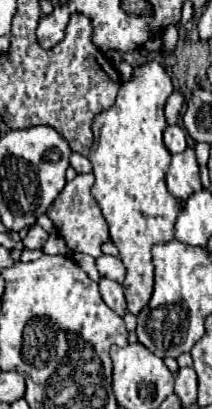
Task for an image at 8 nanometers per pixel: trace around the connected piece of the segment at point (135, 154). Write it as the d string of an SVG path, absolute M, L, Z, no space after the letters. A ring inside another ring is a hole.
M157 61L145 63L133 71L129 83L121 85L115 105L99 113L93 121L93 133L99 135L89 153L95 175L91 195L109 225L109 237L119 249L119 259L127 269L123 289L127 309L133 315L149 303L153 293L151 247L173 239L179 213L179 201L165 185L171 153L163 145L163 131L167 127L163 107L171 93L173 85L165 69Z

